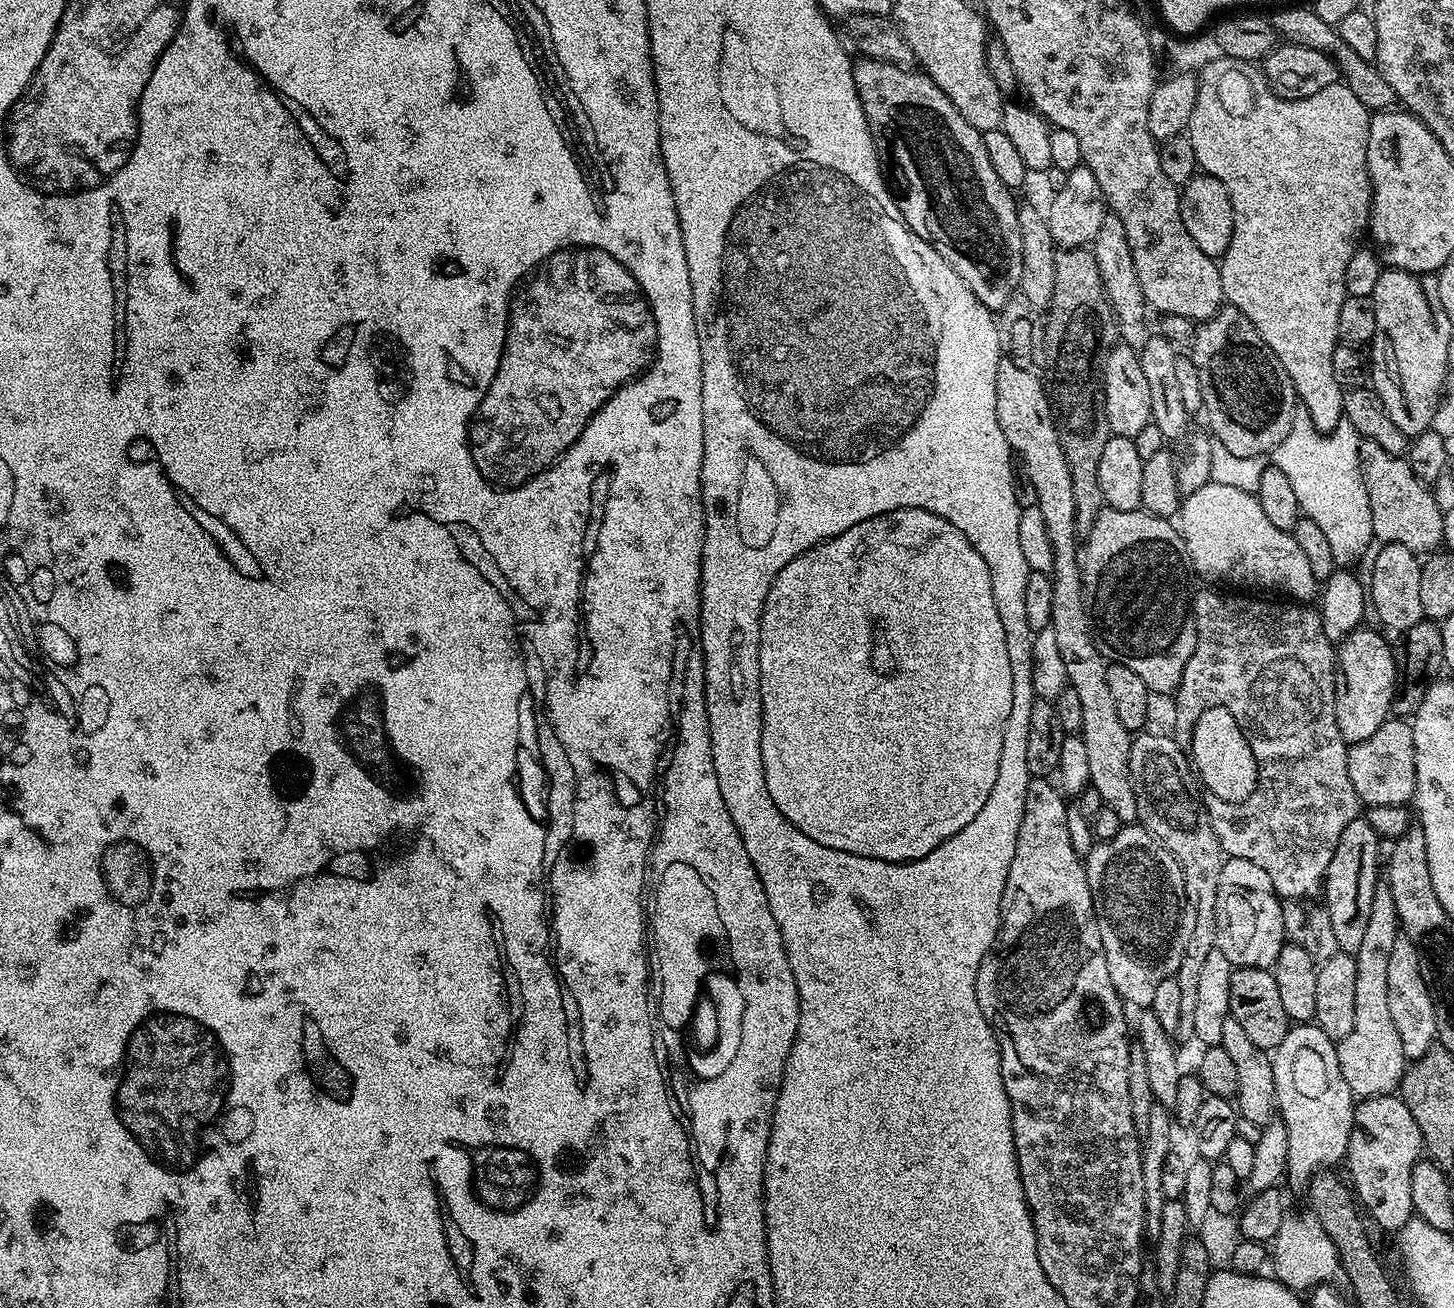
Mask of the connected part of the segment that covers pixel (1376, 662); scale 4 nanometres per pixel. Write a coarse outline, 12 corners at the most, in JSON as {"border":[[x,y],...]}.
{"border":[[1361,626],[1338,644],[1336,717],[1350,746],[1390,719],[1398,656]]}

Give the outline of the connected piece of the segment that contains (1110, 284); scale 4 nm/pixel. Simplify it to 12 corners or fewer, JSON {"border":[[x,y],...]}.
{"border":[[1105,215],[1090,251],[1116,315],[1137,350],[1153,313],[1130,254],[1126,226]]}

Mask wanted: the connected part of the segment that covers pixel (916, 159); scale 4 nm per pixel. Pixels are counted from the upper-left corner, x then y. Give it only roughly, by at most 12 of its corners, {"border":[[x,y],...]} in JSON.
{"border":[[923,71],[854,86],[914,230],[994,314],[1022,278],[1018,200]]}

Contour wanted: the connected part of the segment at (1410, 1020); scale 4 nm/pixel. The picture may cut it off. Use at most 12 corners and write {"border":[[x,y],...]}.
{"border":[[1397,936],[1386,966],[1390,1018],[1405,1061],[1437,1043],[1418,950]]}

